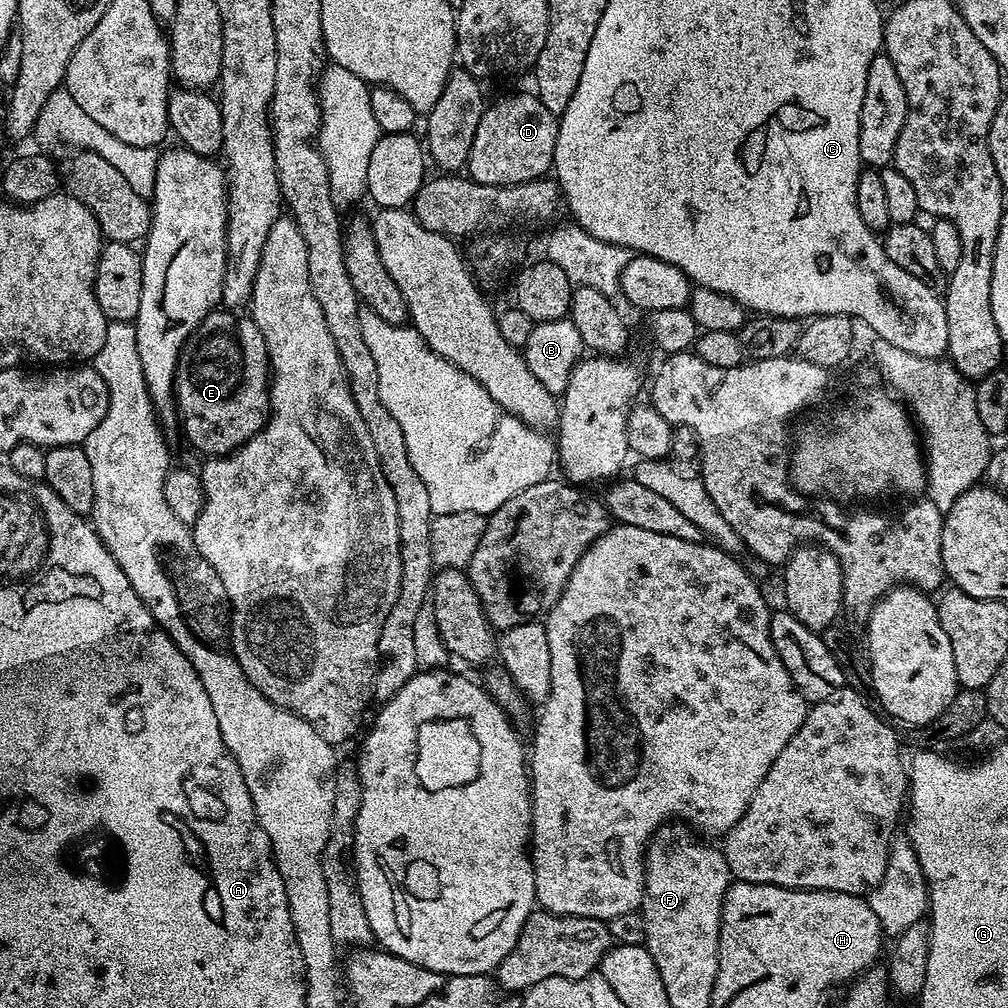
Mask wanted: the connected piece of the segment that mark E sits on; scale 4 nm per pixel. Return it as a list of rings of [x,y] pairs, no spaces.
[[[213,310],[208,313],[208,319],[202,321],[194,331],[192,337],[184,343],[178,358],[176,367],[176,390],[174,393],[174,403],[178,413],[178,424],[184,427],[184,436],[200,452],[205,452],[205,457],[226,456],[236,448],[241,448],[249,438],[263,430],[264,425],[268,423],[268,385],[270,383],[270,369],[268,366],[268,351],[266,342],[258,330],[258,326],[247,315],[241,314],[236,310]]]

